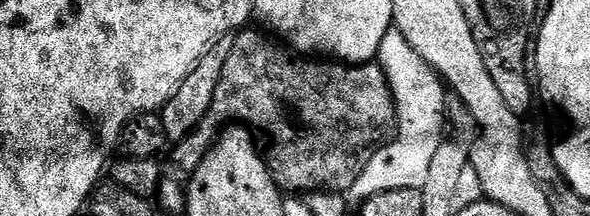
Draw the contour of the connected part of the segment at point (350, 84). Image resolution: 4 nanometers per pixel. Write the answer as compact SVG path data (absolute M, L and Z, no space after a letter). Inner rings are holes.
M240 32L235 37L233 51L229 51L229 59L225 59L215 98L205 119L185 139L174 142L176 167L184 169L184 174L194 173L203 162L203 156L215 144L221 130L232 123L238 123L252 130L260 129L271 136L264 139L263 145L261 141L261 152L267 170L280 190L291 195L310 195L316 191L350 191L397 121L395 100L385 71L377 63L348 65L332 63L327 59L304 59L262 32L247 32Z

